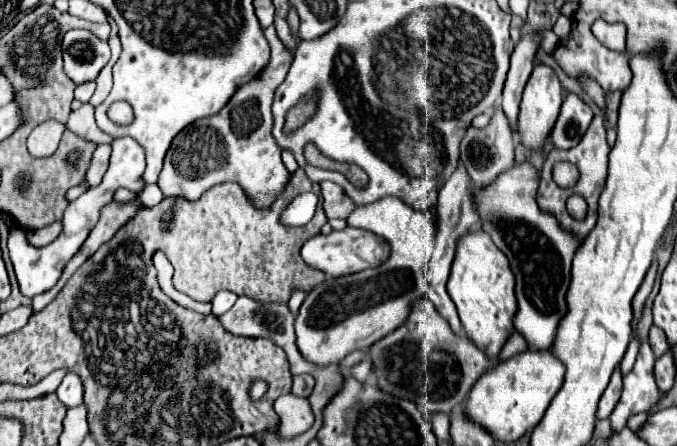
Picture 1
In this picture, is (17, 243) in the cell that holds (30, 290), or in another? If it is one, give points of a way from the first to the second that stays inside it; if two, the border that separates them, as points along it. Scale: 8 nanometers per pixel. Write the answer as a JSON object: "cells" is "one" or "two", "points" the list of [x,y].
{"cells":"one","points":[[34,288]]}

